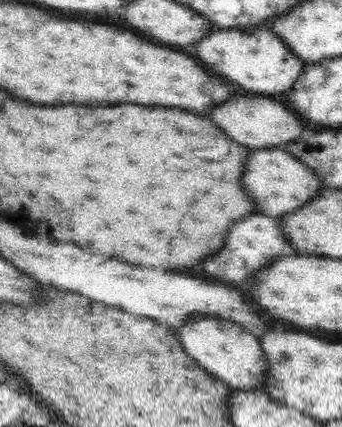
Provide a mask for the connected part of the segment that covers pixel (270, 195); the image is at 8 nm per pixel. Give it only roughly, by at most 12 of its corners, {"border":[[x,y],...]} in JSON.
{"border":[[282,146],[250,150],[240,184],[260,214],[291,214],[326,187]]}

